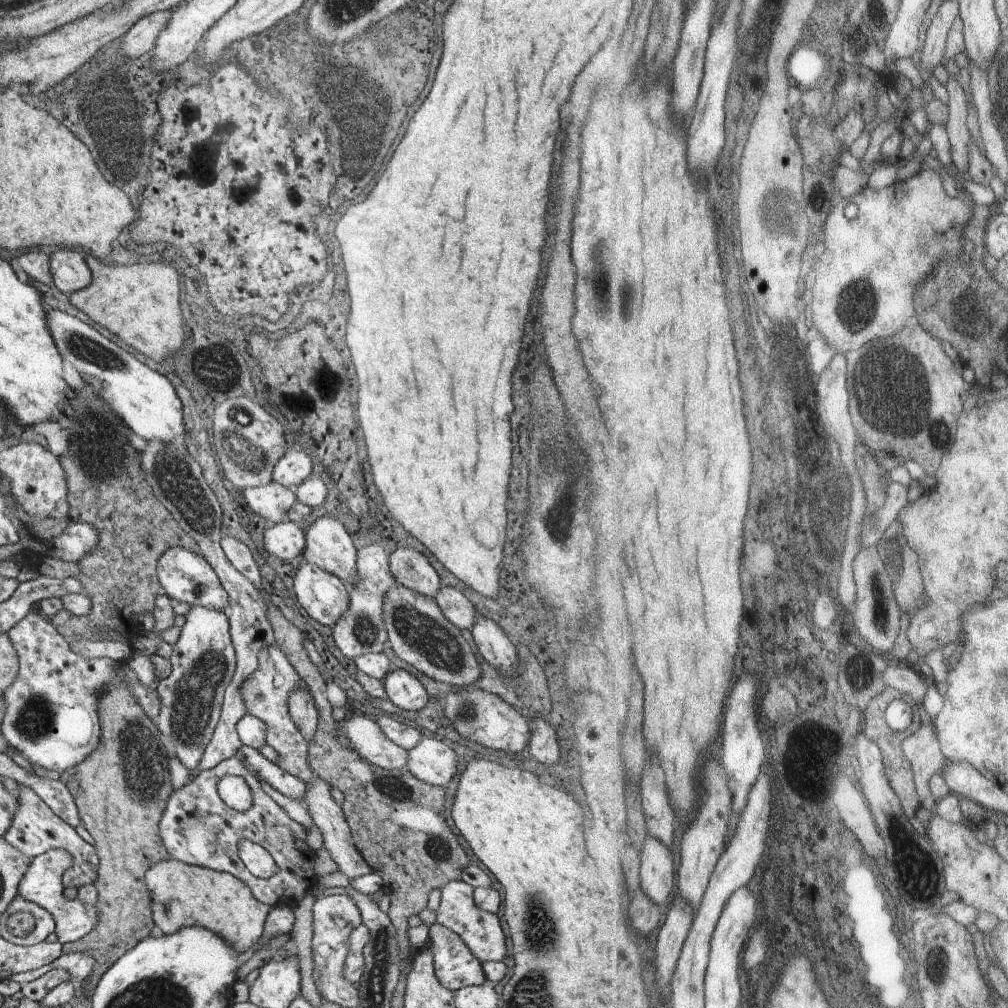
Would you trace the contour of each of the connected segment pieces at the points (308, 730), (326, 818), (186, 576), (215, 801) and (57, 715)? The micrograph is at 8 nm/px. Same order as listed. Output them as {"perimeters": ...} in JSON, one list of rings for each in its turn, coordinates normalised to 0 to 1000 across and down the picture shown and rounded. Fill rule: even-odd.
{"perimeters":[[[[303,679],[302,683],[294,683],[286,693],[287,709],[308,740],[312,737],[315,705],[310,688]]],[[[313,769],[310,776],[306,776],[302,799],[321,829],[320,840],[327,846],[329,853],[333,855],[334,863],[343,867],[346,873],[350,873],[368,866],[369,862],[361,850],[357,849],[353,838],[349,835],[348,821],[345,821],[345,814],[341,812],[340,801],[335,799],[327,788],[329,782],[325,776]]],[[[182,542],[165,545],[165,548],[157,555],[156,571],[160,579],[161,586],[167,590],[170,595],[185,597],[190,603],[201,601],[224,607],[226,601],[226,589],[222,585],[214,567],[210,562],[202,556],[200,551],[196,551]]],[[[234,751],[221,754],[212,762],[193,767],[193,771],[189,776],[184,778],[180,783],[173,783],[165,796],[163,810],[160,810],[159,827],[160,833],[163,835],[165,843],[167,843],[167,849],[171,853],[179,853],[187,857],[197,858],[198,861],[208,861],[212,865],[226,865],[231,867],[236,873],[240,873],[248,881],[250,889],[256,895],[269,900],[282,898],[292,901],[300,891],[304,891],[306,888],[312,888],[312,881],[316,883],[315,877],[319,879],[319,875],[323,875],[323,873],[317,873],[315,875],[315,868],[313,864],[314,848],[306,839],[306,836],[304,836],[305,823],[290,813],[282,806],[282,803],[278,802],[278,799],[274,798],[274,795],[264,788],[255,770],[248,768],[248,764],[240,758],[240,754],[236,754]],[[224,769],[240,770],[246,777],[250,785],[251,794],[250,800],[244,806],[238,806],[228,802],[218,792],[215,786],[216,776]],[[238,833],[247,833],[263,841],[275,857],[276,866],[263,871],[252,869],[236,849],[236,837],[238,837]]],[[[36,606],[19,614],[7,630],[16,644],[19,666],[14,679],[3,688],[6,708],[1,728],[30,757],[52,766],[63,766],[83,756],[97,742],[100,731],[98,690],[110,679],[127,678],[143,708],[155,716],[160,704],[158,688],[139,679],[137,671],[128,665],[126,653],[116,657],[111,653],[85,653],[75,649],[54,620]]]]}

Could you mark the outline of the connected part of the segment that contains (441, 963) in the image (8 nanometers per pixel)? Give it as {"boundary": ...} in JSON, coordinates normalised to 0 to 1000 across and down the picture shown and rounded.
{"boundary":[[[433,914],[425,919],[425,933],[432,965],[438,978],[451,983],[482,975],[478,955],[451,925]]]}

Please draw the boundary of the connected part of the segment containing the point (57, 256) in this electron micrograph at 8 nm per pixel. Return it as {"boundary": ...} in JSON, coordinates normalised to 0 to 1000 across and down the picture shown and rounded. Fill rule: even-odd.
{"boundary":[[[60,246],[50,253],[49,262],[53,282],[63,292],[70,293],[91,280],[90,268],[78,248]]]}

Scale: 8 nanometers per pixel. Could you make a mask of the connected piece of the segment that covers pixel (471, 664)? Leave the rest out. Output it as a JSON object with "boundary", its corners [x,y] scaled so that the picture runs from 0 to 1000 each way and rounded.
{"boundary":[[[393,579],[381,591],[380,615],[393,651],[429,675],[456,683],[469,680],[478,671],[466,639],[456,624],[442,615],[432,594]]]}

